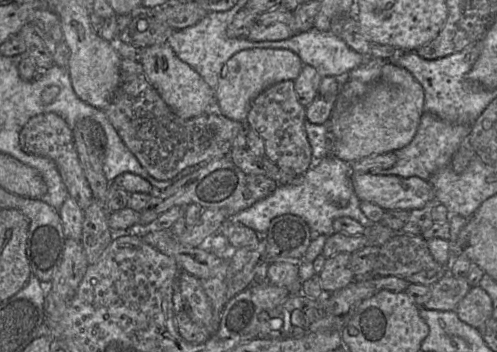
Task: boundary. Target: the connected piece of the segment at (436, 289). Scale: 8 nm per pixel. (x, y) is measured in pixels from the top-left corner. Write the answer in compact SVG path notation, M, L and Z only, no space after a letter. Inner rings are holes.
M450 273L429 286L430 298L424 308L437 311L453 311L472 287L464 278L456 278Z

